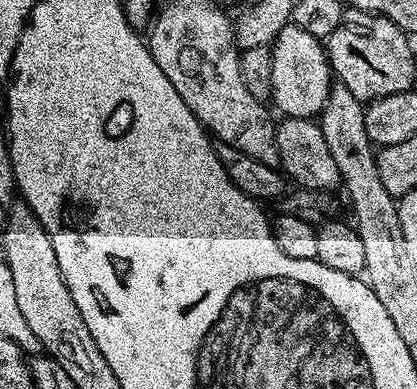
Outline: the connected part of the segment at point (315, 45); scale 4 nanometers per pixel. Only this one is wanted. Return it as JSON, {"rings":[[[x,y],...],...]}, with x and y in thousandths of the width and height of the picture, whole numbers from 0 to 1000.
{"rings":[[[698,62],[671,72],[662,103],[652,111],[647,141],[652,144],[647,247],[655,270],[667,270],[669,296],[688,303],[753,303],[767,296],[796,219],[796,183],[775,100]]]}

